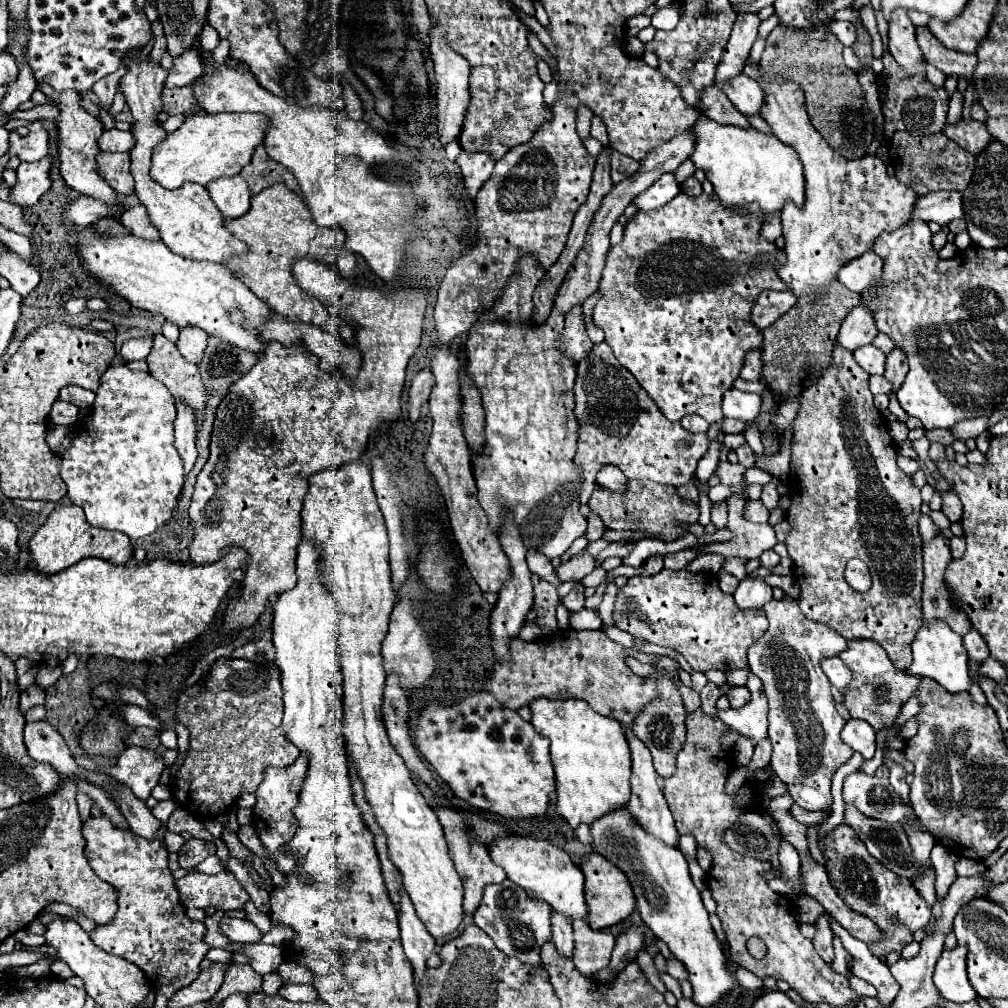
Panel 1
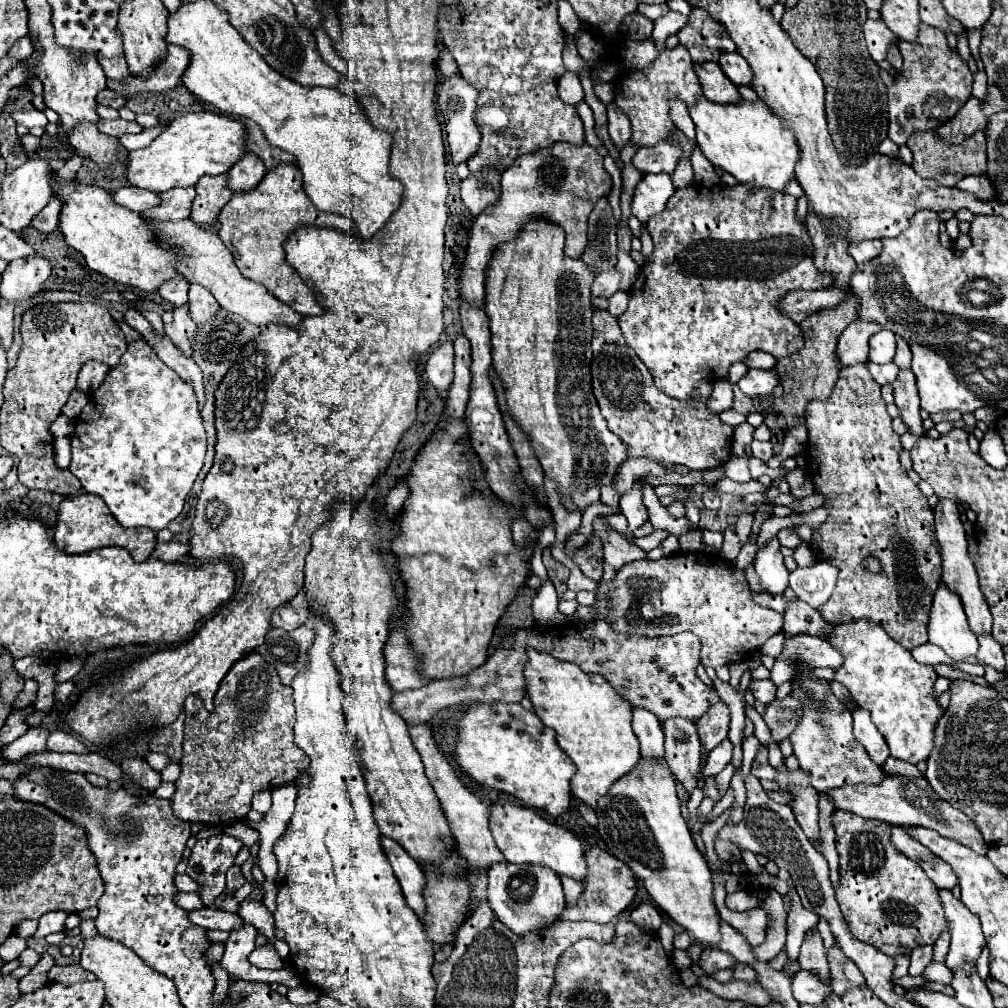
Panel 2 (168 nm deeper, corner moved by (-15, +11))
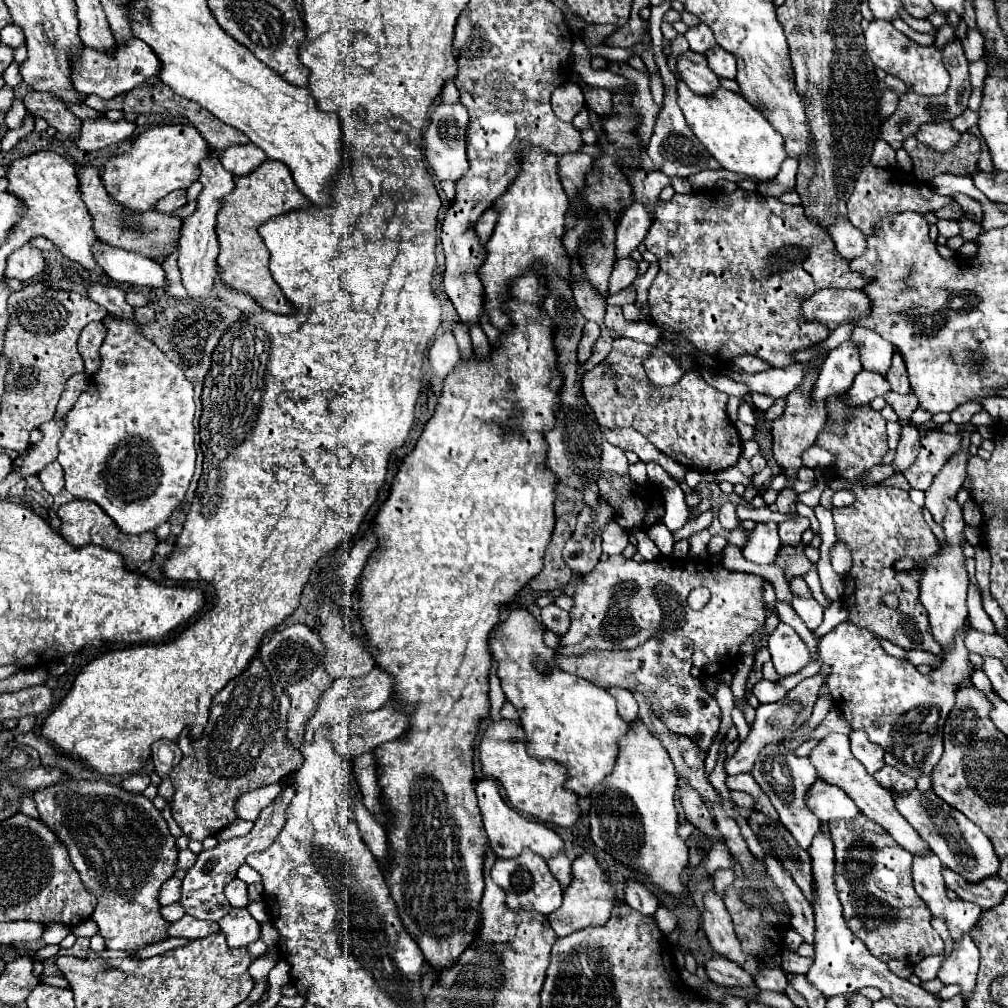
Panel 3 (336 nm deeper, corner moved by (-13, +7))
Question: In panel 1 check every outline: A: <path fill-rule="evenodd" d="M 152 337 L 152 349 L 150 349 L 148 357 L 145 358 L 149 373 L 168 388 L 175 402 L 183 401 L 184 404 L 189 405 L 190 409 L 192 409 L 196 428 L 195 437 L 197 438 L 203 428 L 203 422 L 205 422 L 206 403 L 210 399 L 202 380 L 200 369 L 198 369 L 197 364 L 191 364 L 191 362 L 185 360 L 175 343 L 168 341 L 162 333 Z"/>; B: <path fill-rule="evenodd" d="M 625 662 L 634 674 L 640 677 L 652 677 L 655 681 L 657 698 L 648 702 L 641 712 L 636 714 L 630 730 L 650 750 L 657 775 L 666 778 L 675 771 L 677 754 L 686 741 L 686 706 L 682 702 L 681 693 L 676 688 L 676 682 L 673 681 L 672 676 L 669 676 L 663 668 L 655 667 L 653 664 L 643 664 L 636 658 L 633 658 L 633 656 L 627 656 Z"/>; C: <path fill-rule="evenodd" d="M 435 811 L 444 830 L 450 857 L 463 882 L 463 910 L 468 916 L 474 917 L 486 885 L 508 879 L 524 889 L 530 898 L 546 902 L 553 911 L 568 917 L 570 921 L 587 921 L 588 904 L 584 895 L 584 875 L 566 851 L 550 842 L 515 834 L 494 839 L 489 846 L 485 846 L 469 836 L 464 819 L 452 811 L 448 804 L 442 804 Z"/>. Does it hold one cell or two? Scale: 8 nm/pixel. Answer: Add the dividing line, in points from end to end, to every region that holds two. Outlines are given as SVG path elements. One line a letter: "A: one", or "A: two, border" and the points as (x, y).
A: one
B: one
C: two, border (487, 846), (486, 849), (489, 856), (503, 869), (507, 878)

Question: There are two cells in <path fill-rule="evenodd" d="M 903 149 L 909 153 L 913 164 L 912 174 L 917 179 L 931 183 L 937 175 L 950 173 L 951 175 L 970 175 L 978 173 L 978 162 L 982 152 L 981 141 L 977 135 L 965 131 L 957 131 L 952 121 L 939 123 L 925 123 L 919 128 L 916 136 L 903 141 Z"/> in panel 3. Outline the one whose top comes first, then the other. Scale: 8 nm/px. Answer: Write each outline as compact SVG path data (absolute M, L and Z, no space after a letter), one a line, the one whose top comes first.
M940 121L921 125L916 138L934 152L945 153L956 149L957 144L961 142L961 135L962 133L952 125L952 121Z
M965 131L956 149L945 153L934 152L933 149L917 140L916 136L903 141L903 149L909 153L913 164L912 174L917 179L931 183L937 175L970 175L978 173L978 162L982 152L981 141L977 135Z

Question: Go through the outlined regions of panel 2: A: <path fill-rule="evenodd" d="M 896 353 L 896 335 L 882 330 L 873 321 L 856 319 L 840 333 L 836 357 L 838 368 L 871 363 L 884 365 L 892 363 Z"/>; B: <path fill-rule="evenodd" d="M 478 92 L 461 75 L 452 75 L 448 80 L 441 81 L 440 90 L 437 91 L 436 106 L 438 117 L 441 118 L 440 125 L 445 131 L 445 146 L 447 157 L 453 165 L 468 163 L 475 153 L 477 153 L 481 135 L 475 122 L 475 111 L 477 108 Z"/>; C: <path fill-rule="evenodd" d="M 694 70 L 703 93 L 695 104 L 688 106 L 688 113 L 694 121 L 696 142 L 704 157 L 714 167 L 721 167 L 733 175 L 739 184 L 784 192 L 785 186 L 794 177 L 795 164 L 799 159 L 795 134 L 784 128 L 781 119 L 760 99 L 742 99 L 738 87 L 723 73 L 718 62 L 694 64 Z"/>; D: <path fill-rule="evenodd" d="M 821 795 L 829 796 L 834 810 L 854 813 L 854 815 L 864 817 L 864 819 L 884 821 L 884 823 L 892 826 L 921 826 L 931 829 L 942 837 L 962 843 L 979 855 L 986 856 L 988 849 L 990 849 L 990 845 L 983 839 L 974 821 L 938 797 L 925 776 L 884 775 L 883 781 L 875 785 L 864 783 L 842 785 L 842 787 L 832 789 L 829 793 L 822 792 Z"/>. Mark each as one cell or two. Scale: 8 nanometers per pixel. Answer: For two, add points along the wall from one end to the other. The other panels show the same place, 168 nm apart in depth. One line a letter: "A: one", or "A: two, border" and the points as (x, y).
A: two, border (882, 330), (878, 330), (868, 340), (868, 360)
B: one
C: two, border (702, 96), (720, 103), (735, 102), (741, 98)
D: one

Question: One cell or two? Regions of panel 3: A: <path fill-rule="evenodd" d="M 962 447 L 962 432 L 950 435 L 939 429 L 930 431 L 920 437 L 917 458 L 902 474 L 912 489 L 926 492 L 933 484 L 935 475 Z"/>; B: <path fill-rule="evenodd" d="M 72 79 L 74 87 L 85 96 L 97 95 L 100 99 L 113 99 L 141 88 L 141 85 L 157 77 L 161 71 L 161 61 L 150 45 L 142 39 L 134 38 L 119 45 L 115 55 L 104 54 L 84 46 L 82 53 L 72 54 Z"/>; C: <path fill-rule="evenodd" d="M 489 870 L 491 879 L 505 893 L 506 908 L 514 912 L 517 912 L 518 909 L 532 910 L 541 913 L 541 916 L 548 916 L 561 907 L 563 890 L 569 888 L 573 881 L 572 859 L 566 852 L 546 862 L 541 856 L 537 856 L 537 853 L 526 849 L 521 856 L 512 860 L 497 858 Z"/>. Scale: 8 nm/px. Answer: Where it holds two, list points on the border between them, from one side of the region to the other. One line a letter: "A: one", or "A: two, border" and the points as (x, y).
A: one
B: one
C: two, border (547, 862), (546, 865), (549, 872), (563, 889)

